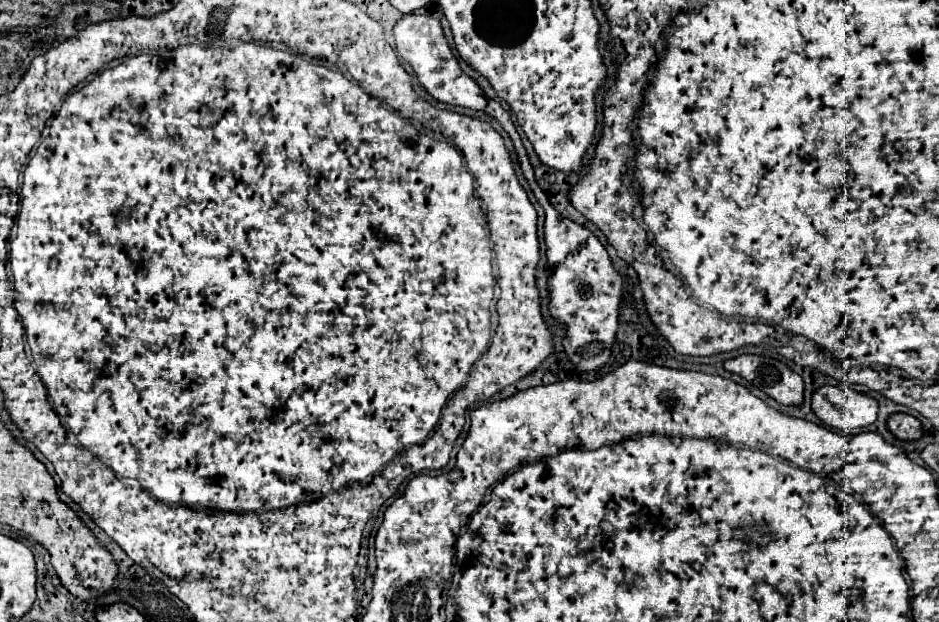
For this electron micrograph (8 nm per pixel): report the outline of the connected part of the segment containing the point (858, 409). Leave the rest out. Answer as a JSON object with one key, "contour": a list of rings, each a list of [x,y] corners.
{"contour":[[[822,386],[812,396],[812,412],[826,426],[850,432],[876,422],[878,402],[854,390]]]}

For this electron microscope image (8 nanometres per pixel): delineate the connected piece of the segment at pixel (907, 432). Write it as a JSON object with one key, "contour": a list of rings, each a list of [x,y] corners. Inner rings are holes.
{"contour":[[[894,414],[888,418],[888,430],[898,440],[918,440],[922,438],[922,424],[914,416],[908,414]]]}

